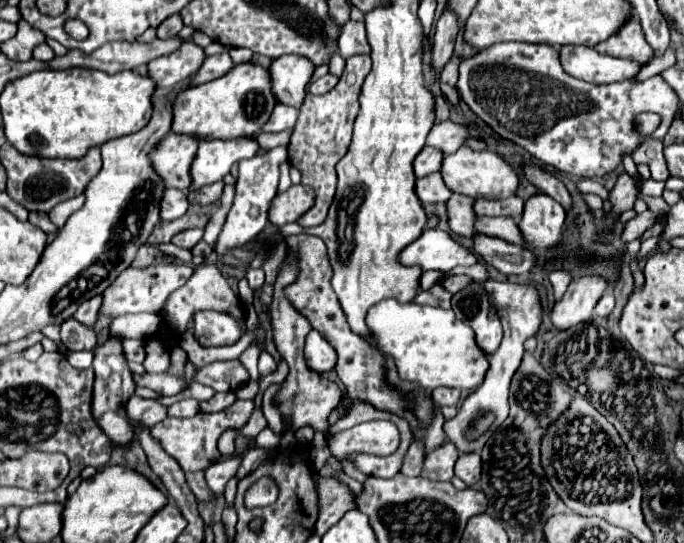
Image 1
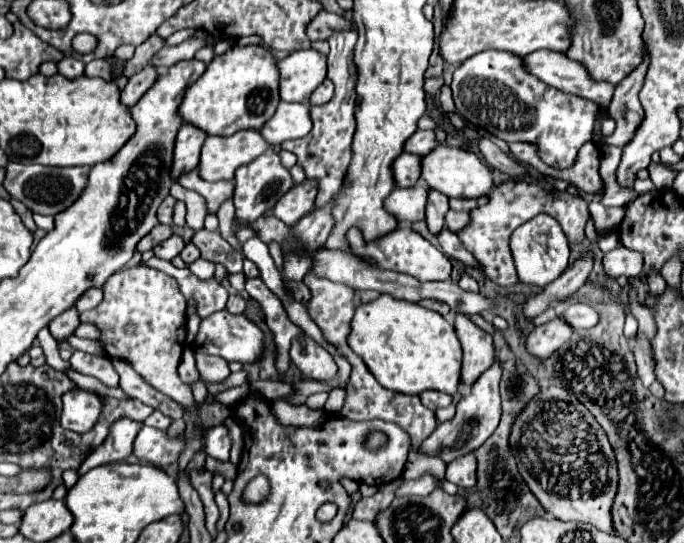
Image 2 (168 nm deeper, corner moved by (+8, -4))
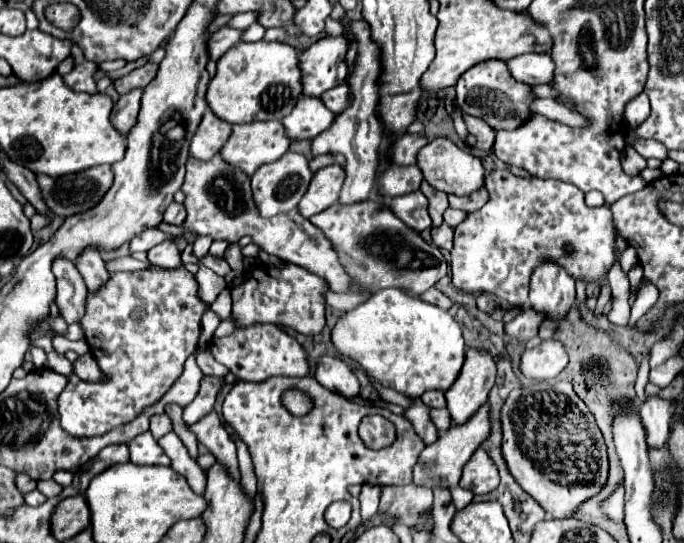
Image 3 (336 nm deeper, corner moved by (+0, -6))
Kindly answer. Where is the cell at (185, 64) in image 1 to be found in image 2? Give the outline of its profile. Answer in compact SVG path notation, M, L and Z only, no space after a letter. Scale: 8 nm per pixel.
M146 66L144 70L140 70L136 76L132 76L128 80L128 84L124 86L122 90L122 96L120 100L126 104L126 106L134 106L144 92L148 92L152 88L152 84L158 80L158 70L154 66Z

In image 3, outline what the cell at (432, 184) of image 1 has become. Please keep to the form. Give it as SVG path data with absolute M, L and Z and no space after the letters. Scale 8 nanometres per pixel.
M420 190L404 194L404 196L396 196L396 198L390 200L390 210L406 226L410 226L416 232L422 232L422 230L432 226L426 208L428 208L428 200L426 200L426 196Z

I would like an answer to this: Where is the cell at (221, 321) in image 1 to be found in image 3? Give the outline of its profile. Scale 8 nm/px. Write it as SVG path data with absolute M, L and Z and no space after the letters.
M256 324L252 328L240 328L226 338L212 340L210 350L214 358L224 364L236 378L248 382L268 380L270 376L308 376L310 362L306 350L274 324Z

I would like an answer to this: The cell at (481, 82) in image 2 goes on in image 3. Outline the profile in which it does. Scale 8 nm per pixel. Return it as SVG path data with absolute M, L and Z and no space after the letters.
M488 60L464 72L464 76L456 84L456 98L458 98L458 106L466 114L486 120L494 130L512 130L518 128L530 116L528 106L534 96L530 94L528 84L520 84L510 76L506 62Z

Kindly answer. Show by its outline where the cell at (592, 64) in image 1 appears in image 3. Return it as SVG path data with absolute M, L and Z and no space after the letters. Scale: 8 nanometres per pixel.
M520 54L506 62L510 74L524 84L550 84L554 76L554 64L548 54Z

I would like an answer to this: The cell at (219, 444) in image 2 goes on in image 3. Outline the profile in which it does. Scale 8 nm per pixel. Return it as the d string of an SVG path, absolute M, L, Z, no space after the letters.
M150 266L146 270L138 270L138 272L116 272L110 276L110 280L106 284L100 286L100 290L96 292L88 292L88 298L86 298L86 312L84 316L80 318L80 326L84 330L84 338L86 342L90 342L90 350L98 362L98 368L102 370L104 378L98 380L98 382L84 382L80 380L78 376L68 376L68 384L64 388L64 392L58 396L58 412L60 412L60 426L64 428L64 432L68 432L70 436L74 438L90 438L90 436L102 436L106 434L108 430L116 428L116 426L122 426L122 424L128 424L132 422L136 416L140 416L148 406L152 406L154 402L158 402L168 390L170 386L180 378L182 370L184 370L184 362L186 358L196 350L198 342L200 340L200 318L202 314L208 310L208 304L204 304L200 298L198 298L198 282L194 278L194 274L190 274L184 266L180 268L160 268L160 266Z

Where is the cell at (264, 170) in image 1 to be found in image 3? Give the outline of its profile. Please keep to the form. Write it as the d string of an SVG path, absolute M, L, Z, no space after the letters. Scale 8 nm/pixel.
M286 152L280 160L260 166L252 174L252 190L254 190L254 200L260 208L260 214L264 218L272 218L276 214L284 214L284 212L294 210L298 206L298 202L302 200L302 196L306 194L312 176L314 174L308 166L306 156L296 154L296 152Z

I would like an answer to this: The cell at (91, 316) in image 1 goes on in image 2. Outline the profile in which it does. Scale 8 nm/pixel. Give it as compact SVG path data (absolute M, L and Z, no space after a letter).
M100 288L86 290L86 294L82 294L80 300L76 302L76 310L78 310L78 314L82 314L82 312L86 312L86 310L96 308L100 302L102 302L102 290L100 290Z

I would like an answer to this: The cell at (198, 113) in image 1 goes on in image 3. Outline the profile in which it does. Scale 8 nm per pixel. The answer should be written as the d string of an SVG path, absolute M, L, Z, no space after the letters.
M240 42L232 46L220 60L216 76L210 80L206 100L212 112L230 122L282 120L294 108L302 94L302 72L298 68L300 52L284 42Z

